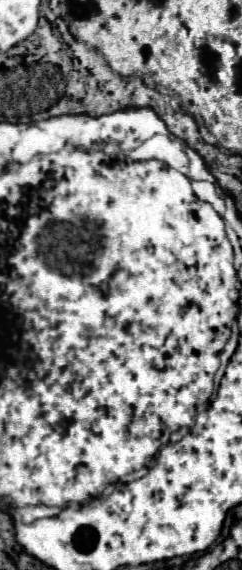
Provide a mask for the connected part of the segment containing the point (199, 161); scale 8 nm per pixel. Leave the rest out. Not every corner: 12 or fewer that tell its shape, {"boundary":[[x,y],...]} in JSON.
{"boundary":[[191,150],[189,178],[215,180],[201,154]]}

